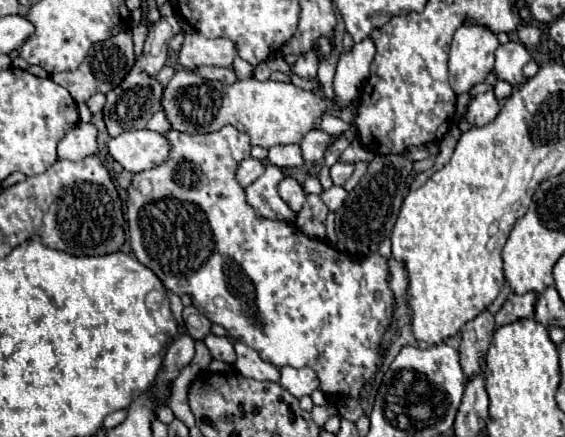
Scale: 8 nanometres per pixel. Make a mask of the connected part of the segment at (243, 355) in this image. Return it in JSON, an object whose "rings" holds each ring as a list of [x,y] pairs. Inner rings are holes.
{"rings":[[[234,340],[234,348],[236,348],[236,354],[238,354],[234,366],[240,374],[244,374],[246,378],[252,378],[252,380],[270,380],[270,382],[280,380],[278,368],[270,362],[264,362],[256,354],[256,350],[252,350],[250,346],[246,346],[240,340]]]}

